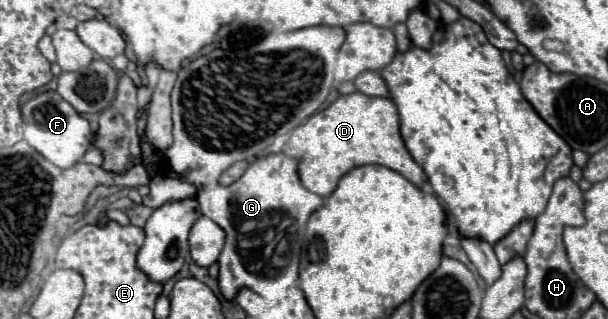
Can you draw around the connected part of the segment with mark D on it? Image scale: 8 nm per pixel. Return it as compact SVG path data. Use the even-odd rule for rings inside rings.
M359 92L339 96L329 108L297 126L291 132L285 150L299 158L299 178L303 186L323 198L333 194L337 182L349 170L367 164L391 168L415 186L423 186L427 182L423 168L405 148L405 142L399 134L399 112L389 98L369 98Z

